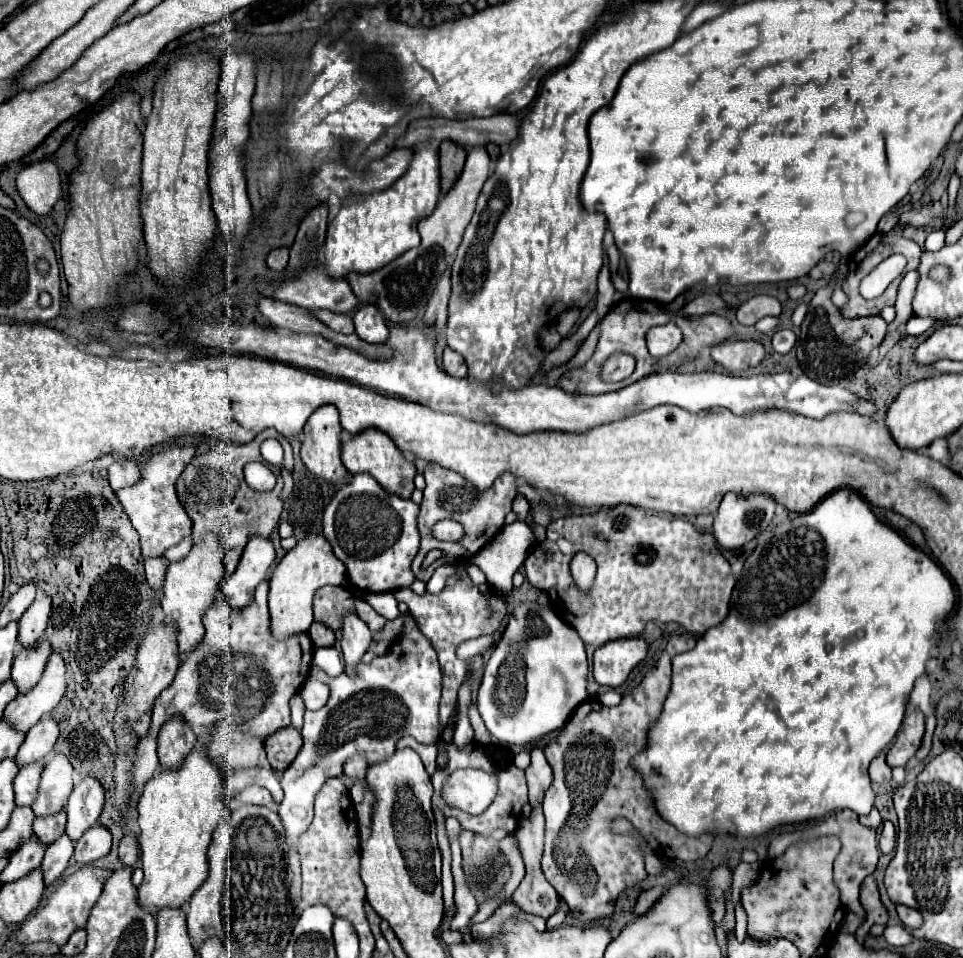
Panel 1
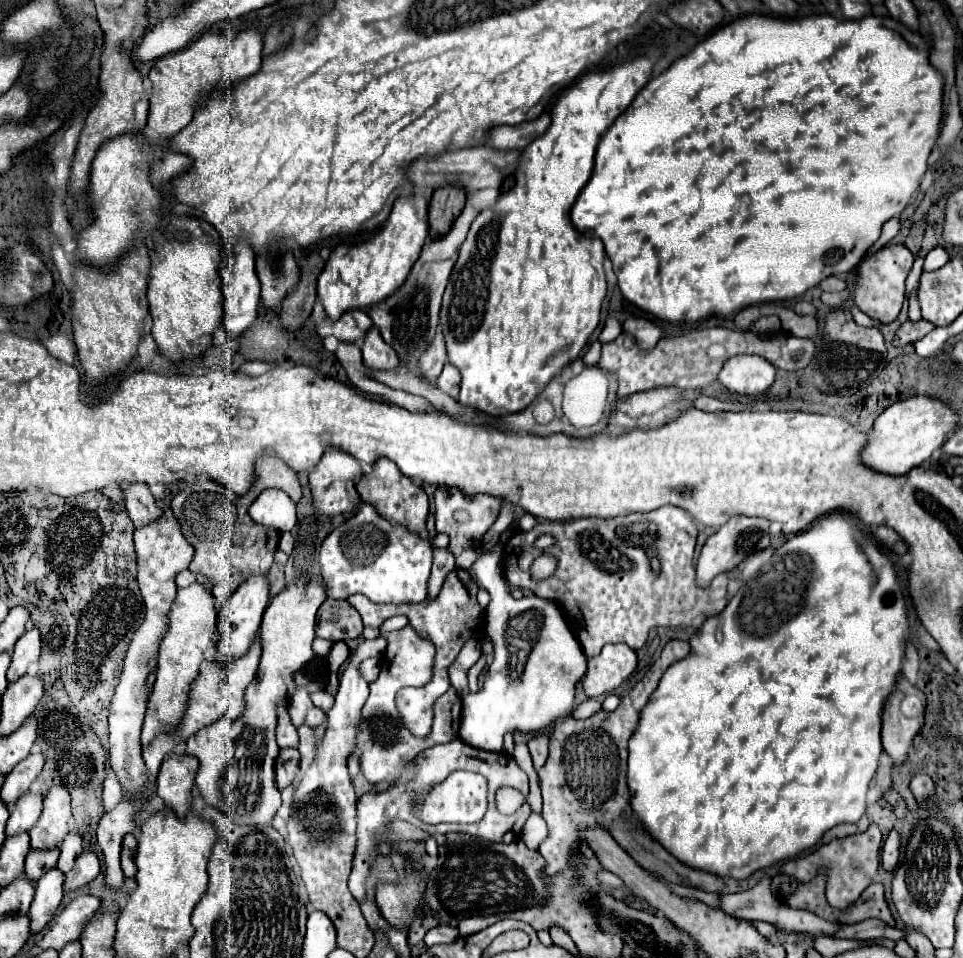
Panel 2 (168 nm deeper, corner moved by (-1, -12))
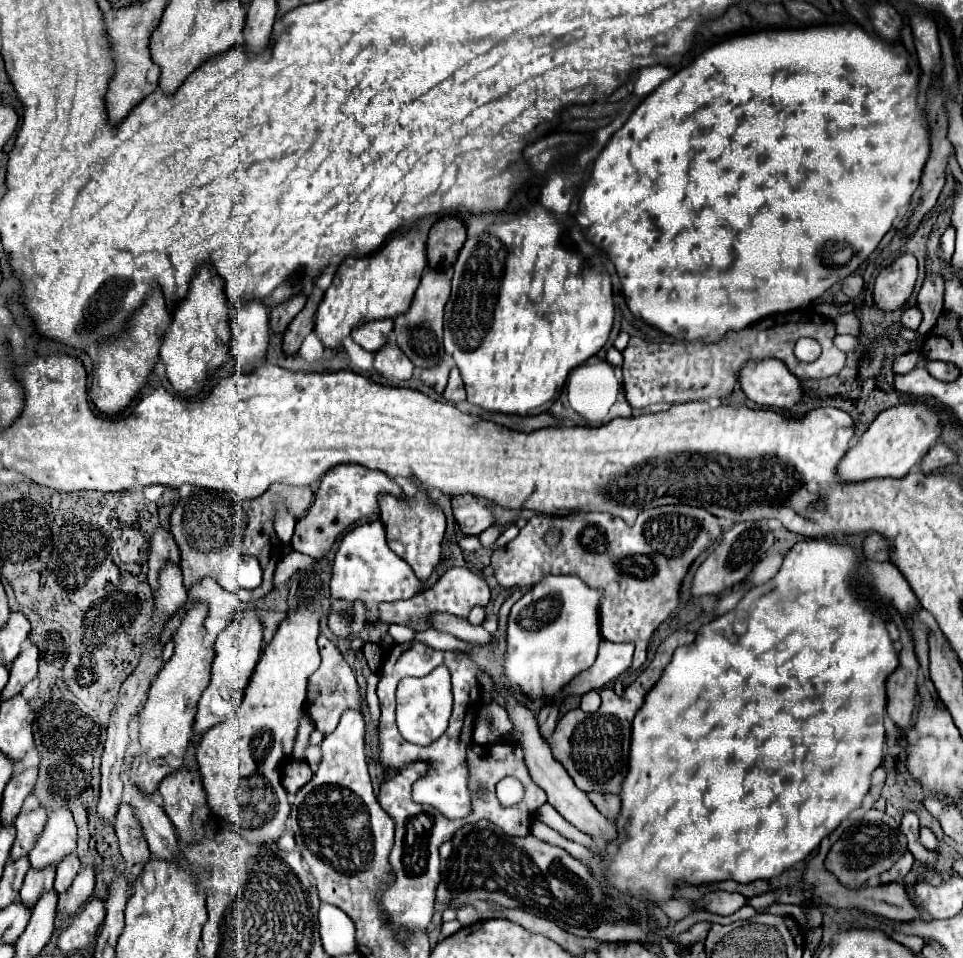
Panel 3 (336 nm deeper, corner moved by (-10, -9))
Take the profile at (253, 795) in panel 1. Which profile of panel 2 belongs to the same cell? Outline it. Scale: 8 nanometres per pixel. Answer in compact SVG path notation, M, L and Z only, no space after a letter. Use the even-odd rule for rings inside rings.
M299 578L271 600L261 624L261 660L257 676L245 690L243 714L235 720L221 716L185 742L185 754L199 760L195 784L203 802L225 812L233 824L267 826L281 806L281 794L275 784L275 758L279 754L275 742L277 704L291 700L297 692L295 674L315 658L311 648L315 638L315 614L325 598L321 578L313 582Z

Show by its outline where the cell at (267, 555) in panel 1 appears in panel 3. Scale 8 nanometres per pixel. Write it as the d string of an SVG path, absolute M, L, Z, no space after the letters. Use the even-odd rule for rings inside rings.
M248 609L242 611L234 621L228 623L228 627L218 635L216 639L216 659L212 663L212 675L210 675L210 683L204 689L200 701L198 701L198 713L196 713L196 721L194 721L194 739L192 743L198 741L200 733L204 733L206 729L226 721L228 715L234 713L234 709L238 709L238 705L242 703L244 697L244 689L250 681L252 669L256 667L260 653L262 653L262 645L264 645L264 633L262 633L262 619L258 617L256 609Z

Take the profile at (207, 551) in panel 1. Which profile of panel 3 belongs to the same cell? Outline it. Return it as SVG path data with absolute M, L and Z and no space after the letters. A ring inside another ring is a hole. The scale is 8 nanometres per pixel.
M192 601L192 605L186 607L182 623L172 637L176 647L174 655L160 669L148 691L148 701L144 705L140 725L140 753L138 757L134 757L134 769L130 769L130 773L124 771L124 775L130 777L130 781L138 781L138 785L142 785L146 793L154 793L166 775L184 765L184 755L192 743L196 703L202 695L202 689L208 685L214 655L214 645L204 643L204 637L208 633L204 627L206 617L206 601Z

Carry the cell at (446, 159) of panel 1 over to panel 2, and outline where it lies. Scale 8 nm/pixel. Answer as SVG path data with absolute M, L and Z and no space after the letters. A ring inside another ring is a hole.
M445 186L435 190L429 204L429 236L443 236L453 226L463 206L465 192L461 188Z

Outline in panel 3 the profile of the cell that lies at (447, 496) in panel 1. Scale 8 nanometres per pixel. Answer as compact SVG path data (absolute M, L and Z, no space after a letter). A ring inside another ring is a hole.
M454 495L452 511L464 535L480 535L496 523L496 517L486 501L474 495Z

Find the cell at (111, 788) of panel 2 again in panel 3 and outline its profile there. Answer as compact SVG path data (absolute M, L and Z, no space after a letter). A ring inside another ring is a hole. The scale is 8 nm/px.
M120 803L116 815L112 817L112 825L120 839L120 853L128 865L146 863L150 859L150 851L146 839L142 837L142 827L130 815L130 807Z

